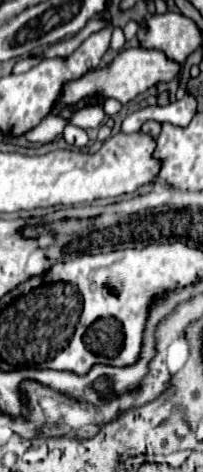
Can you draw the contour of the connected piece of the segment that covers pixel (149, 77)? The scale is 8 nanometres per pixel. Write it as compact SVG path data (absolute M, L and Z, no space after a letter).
M127 49L123 53L119 53L115 57L115 61L103 69L95 69L91 73L87 73L85 77L81 77L79 81L73 81L65 87L63 91L63 97L59 99L57 107L53 109L53 115L59 113L59 105L61 103L77 103L81 101L83 97L87 95L97 95L101 93L103 97L113 97L117 99L121 105L127 105L129 101L133 101L137 95L145 93L151 85L157 85L157 83L169 83L173 81L181 71L181 65L175 63L173 59L169 59L167 55L163 55L161 51L155 51L155 49Z

